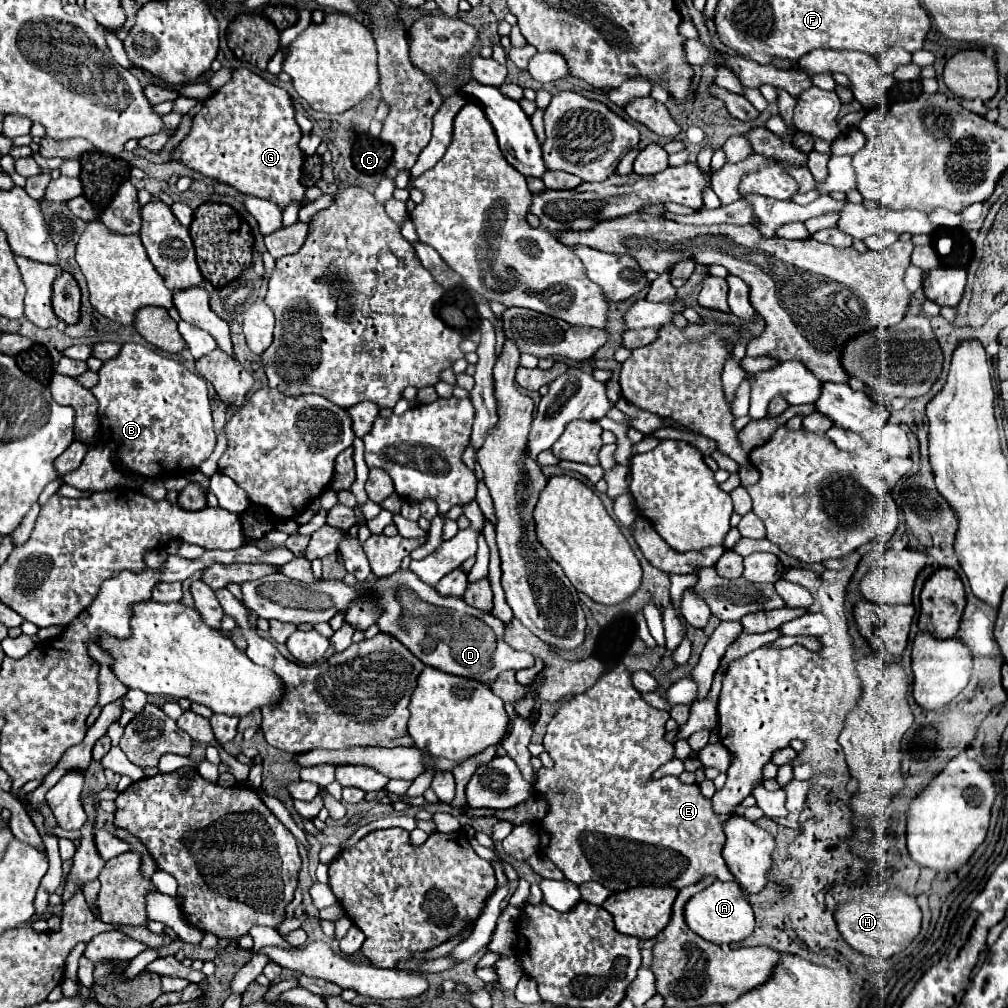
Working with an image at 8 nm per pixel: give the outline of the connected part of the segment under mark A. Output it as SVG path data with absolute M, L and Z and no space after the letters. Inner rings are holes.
M714 881L708 889L694 895L686 903L686 915L684 917L686 917L688 927L694 933L698 933L702 939L706 939L710 943L716 943L716 945L744 941L754 931L752 907L750 907L744 891L740 889L740 885L736 881L728 881L728 883Z

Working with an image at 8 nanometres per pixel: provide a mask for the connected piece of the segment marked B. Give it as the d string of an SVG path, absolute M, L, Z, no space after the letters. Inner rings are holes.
M136 343L122 345L120 355L112 361L106 361L98 375L100 381L96 387L92 387L92 393L100 403L98 415L104 425L102 437L104 443L112 449L114 463L122 471L132 471L148 479L164 479L178 469L200 467L200 463L210 457L216 443L216 433L212 429L212 411L206 381L202 377L190 373L178 361L162 357L156 351Z

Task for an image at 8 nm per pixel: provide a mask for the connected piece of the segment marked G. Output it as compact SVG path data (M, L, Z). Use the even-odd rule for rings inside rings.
M246 67L234 69L232 79L204 101L202 111L194 117L190 135L174 151L174 159L198 171L204 177L232 185L246 195L274 201L276 205L280 205L280 209L284 209L290 201L302 203L306 191L306 187L300 183L304 155L298 149L298 141L302 131L294 121L294 113L296 111L292 107L290 95L282 87L268 83L266 79L262 79L260 75L256 75Z

